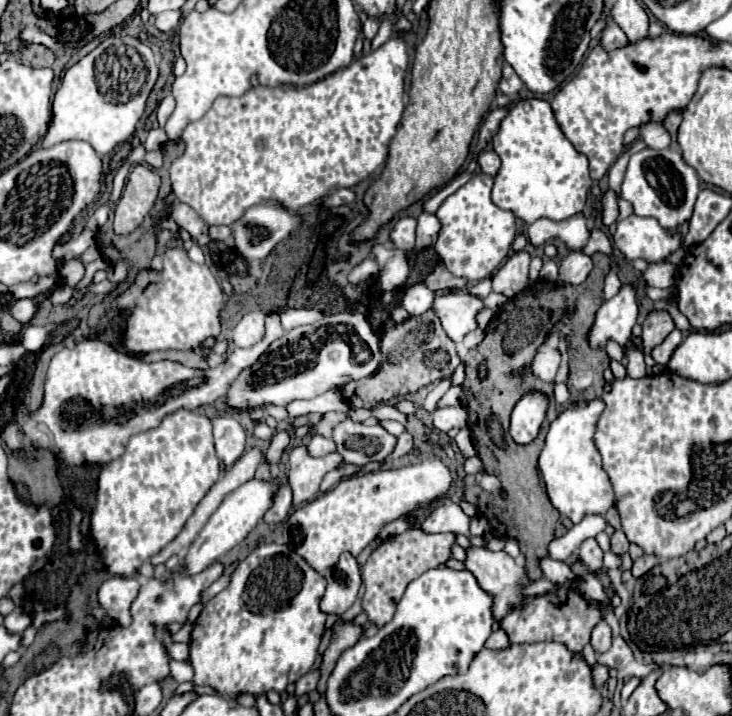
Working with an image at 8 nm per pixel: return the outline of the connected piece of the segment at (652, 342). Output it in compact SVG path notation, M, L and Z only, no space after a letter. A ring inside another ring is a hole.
M652 311L642 325L642 353L648 355L664 337L674 329L674 321L668 311Z

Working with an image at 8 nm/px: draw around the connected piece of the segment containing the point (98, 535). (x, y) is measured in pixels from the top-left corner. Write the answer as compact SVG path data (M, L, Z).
M180 409L160 423L158 429L132 435L122 457L106 463L98 477L96 507L92 513L92 537L112 575L132 577L138 567L162 551L184 527L198 501L218 481L220 461L212 441L212 421L188 409Z

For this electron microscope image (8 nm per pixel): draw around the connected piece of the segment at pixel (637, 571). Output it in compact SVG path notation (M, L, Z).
M642 555L640 559L634 561L634 565L632 565L632 575L634 575L634 577L642 577L642 575L648 573L656 563L658 563L658 557L654 557L654 555Z

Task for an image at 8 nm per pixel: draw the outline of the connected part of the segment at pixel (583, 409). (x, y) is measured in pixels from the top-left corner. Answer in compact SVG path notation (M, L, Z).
M602 399L572 403L550 423L544 449L538 458L539 470L552 505L572 523L580 523L588 513L604 515L614 505L614 491L594 445L594 431L602 411Z

